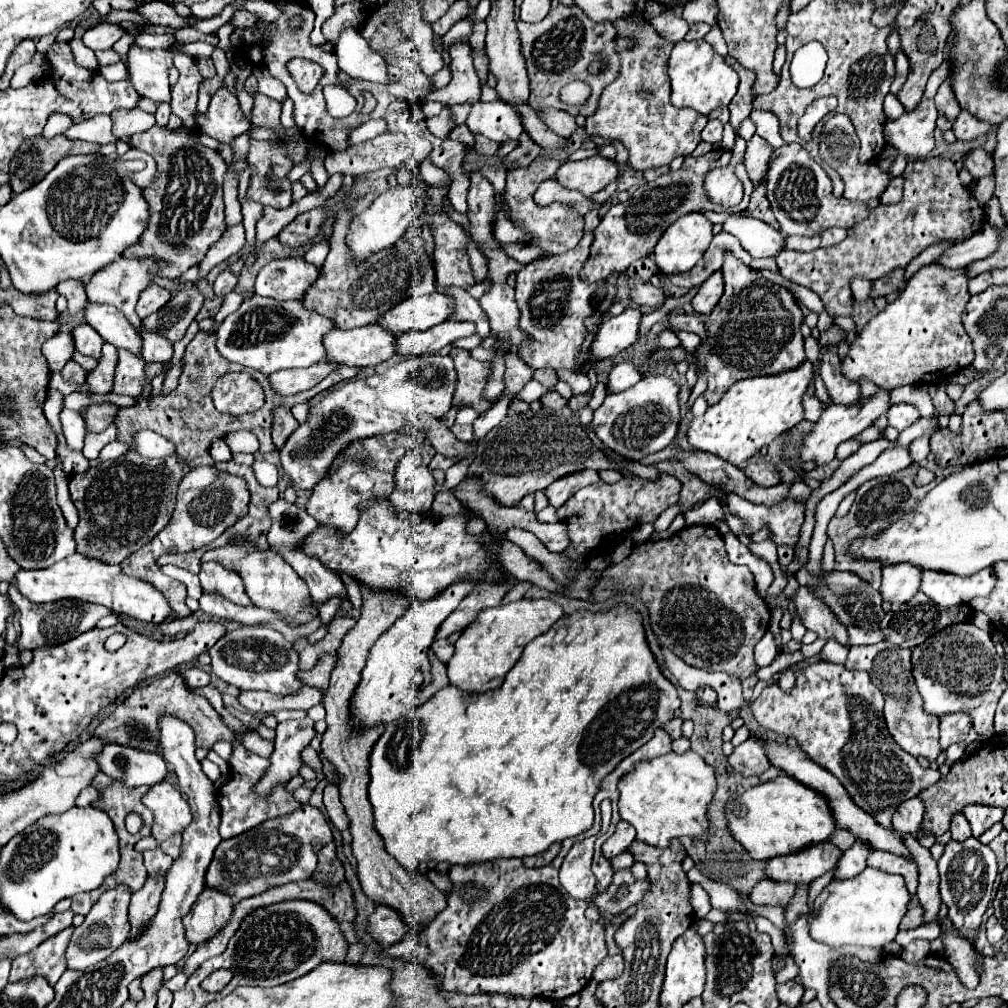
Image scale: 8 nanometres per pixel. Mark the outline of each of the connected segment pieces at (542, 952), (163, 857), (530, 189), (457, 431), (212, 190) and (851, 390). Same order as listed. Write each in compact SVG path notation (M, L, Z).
M564 844L560 854L542 868L526 868L520 858L500 858L470 866L450 866L448 874L452 882L456 882L454 888L458 888L462 882L472 882L484 886L488 896L476 904L464 904L460 890L452 890L448 896L448 906L426 926L424 932L410 932L400 944L384 948L384 954L436 970L444 990L456 990L462 994L506 992L516 996L542 996L548 1000L564 1000L566 996L578 994L592 978L594 968L608 956L608 948L604 926L592 924L584 916L586 904L572 900L572 896L558 882L556 866L562 864L566 850L568 844Z
M160 848L146 850L146 852L144 852L144 866L146 866L150 878L156 878L156 876L160 876L160 874L166 876L168 870L172 868L172 862L174 862L174 860L172 860L166 852L162 852Z
M534 160L528 168L514 168L508 170L506 176L506 190L504 190L504 200L510 208L510 216L516 228L526 230L526 234L530 234L532 244L540 246L546 252L552 254L560 254L564 250L570 250L572 246L576 246L584 234L584 218L580 222L580 214L574 210L572 204L564 204L564 202L552 202L550 206L540 206L532 200L532 194L538 186L538 182L548 180L556 174L556 168L560 164L556 160Z
M454 424L454 426L452 426L452 432L454 432L454 436L456 436L458 440L462 440L462 442L472 442L472 440L474 440L474 430L472 430L472 426Z
M154 124L150 130L131 136L130 144L154 156L158 172L154 184L144 190L150 204L150 226L144 232L144 238L140 238L136 246L130 246L124 256L140 256L140 252L146 256L144 252L148 250L152 258L168 264L160 272L164 278L178 278L190 266L198 264L226 230L222 182L228 164L220 150L196 142L194 130L186 126L170 130L168 126Z
M826 352L824 354L820 376L822 376L824 386L828 388L828 394L834 400L834 404L848 404L848 402L860 400L858 384L852 382L852 380L848 380L842 374L838 354L832 354L832 352Z

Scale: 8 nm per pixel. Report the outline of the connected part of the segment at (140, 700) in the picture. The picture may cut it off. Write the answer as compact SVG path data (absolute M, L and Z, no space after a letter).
M162 678L154 680L148 686L136 688L118 708L114 714L110 714L94 732L94 736L104 736L106 742L110 744L122 744L122 746L136 746L142 750L156 750L158 752L158 716L162 712L170 712L176 718L188 722L192 730L196 732L196 746L204 750L212 750L212 746L220 740L226 742L236 742L238 734L232 732L222 716L212 708L212 704L206 698L200 698L196 694L190 694L184 686L184 678Z

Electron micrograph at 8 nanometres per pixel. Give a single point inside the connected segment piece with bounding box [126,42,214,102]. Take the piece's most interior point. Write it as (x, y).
(147, 69)

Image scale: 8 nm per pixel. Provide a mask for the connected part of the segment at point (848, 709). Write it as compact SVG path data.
M818 662L818 664L812 664L812 666L796 672L796 686L790 694L784 694L778 685L772 684L762 690L762 694L750 706L752 706L754 718L758 720L760 726L764 726L766 730L772 730L780 736L796 738L798 746L818 766L826 768L840 780L840 784L846 788L846 792L850 794L854 804L860 806L870 816L874 816L874 820L880 826L884 826L886 830L894 830L892 814L904 800L918 796L924 788L928 788L940 780L938 770L922 768L912 754L904 752L894 742L894 738L890 736L890 732L886 728L884 716L882 716L882 706L884 706L882 692L876 684L872 684L872 680L866 672L848 670L844 666L830 664L830 662Z

